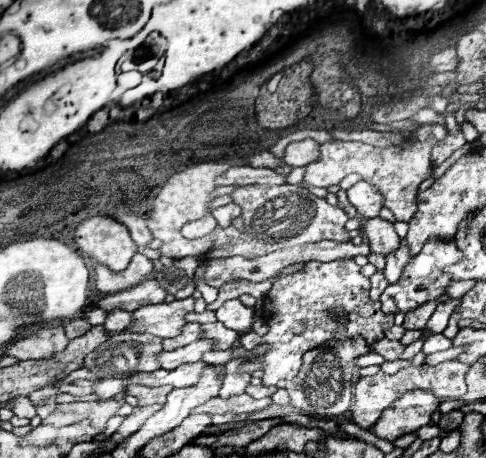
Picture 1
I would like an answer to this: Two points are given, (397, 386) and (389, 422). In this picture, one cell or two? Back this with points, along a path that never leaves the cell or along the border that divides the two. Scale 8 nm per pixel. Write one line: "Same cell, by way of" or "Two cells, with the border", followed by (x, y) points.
Two cells, with the border (371, 429), (374, 427), (374, 424), (378, 423), (382, 412), (385, 412), (386, 408), (390, 408), (396, 400), (404, 399), (406, 392), (417, 389)

